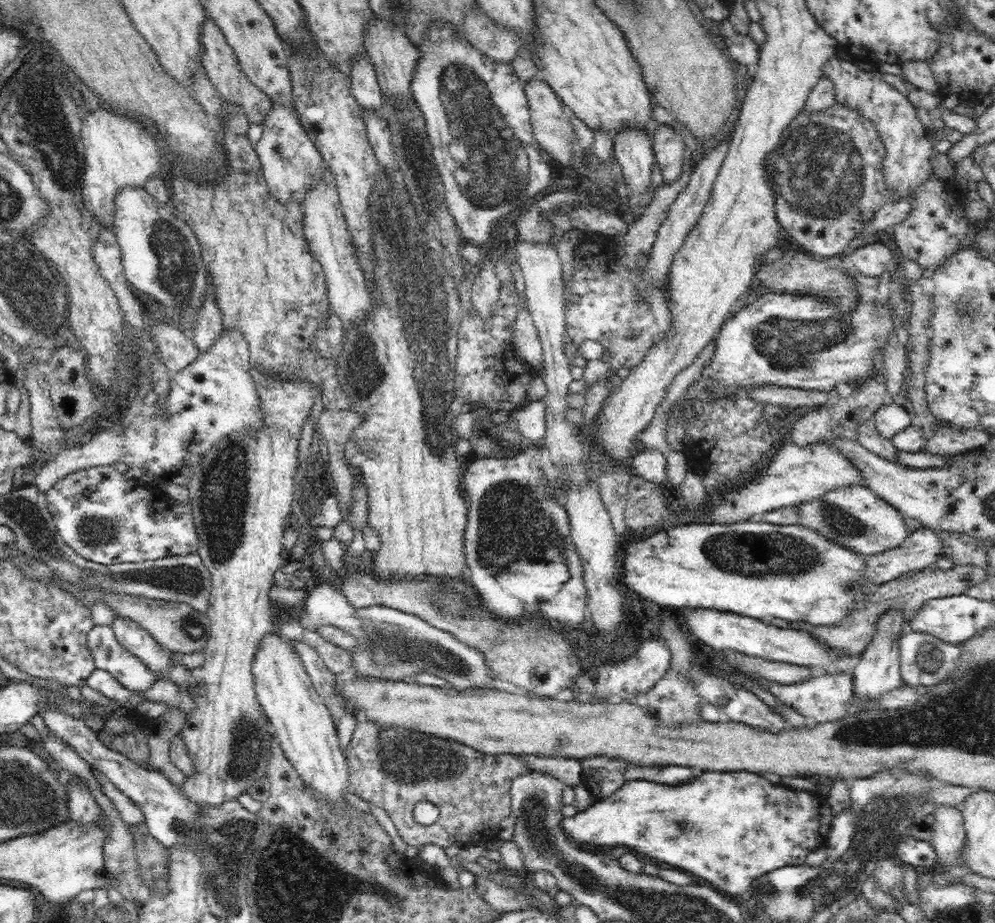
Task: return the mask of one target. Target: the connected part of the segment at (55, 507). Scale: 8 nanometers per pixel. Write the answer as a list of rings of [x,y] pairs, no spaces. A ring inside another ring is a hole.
[[[91,466],[86,469],[77,470],[64,478],[61,478],[45,495],[46,508],[50,515],[52,515],[52,521],[58,531],[61,541],[65,543],[71,550],[74,550],[77,555],[85,560],[114,565],[119,563],[140,563],[143,561],[152,562],[156,560],[164,560],[168,557],[176,556],[192,556],[192,554],[200,554],[200,535],[198,535],[198,527],[196,527],[196,521],[194,520],[194,513],[192,505],[188,502],[180,502],[180,500],[174,500],[170,498],[168,494],[164,493],[163,484],[155,481],[153,484],[146,484],[142,480],[136,478],[128,478],[126,473],[121,474],[113,466]]]

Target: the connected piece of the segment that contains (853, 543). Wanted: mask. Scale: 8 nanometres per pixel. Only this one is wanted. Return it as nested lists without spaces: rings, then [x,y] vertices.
[[[846,484],[830,488],[808,502],[798,502],[796,522],[803,528],[814,530],[822,539],[846,548],[859,557],[877,554],[893,548],[907,538],[904,516],[864,484]]]

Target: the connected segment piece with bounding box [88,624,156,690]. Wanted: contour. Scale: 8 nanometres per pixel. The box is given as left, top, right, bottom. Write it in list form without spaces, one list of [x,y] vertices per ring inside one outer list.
[[[94,624],[88,642],[98,669],[114,676],[126,688],[144,690],[155,682],[148,665],[118,642],[108,624]]]

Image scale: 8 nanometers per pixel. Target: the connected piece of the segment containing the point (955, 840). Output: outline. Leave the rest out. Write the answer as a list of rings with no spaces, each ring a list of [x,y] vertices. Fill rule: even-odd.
[[[940,804],[932,815],[934,824],[927,829],[932,833],[930,844],[934,847],[939,862],[956,872],[956,852],[964,844],[963,812],[954,805]]]

